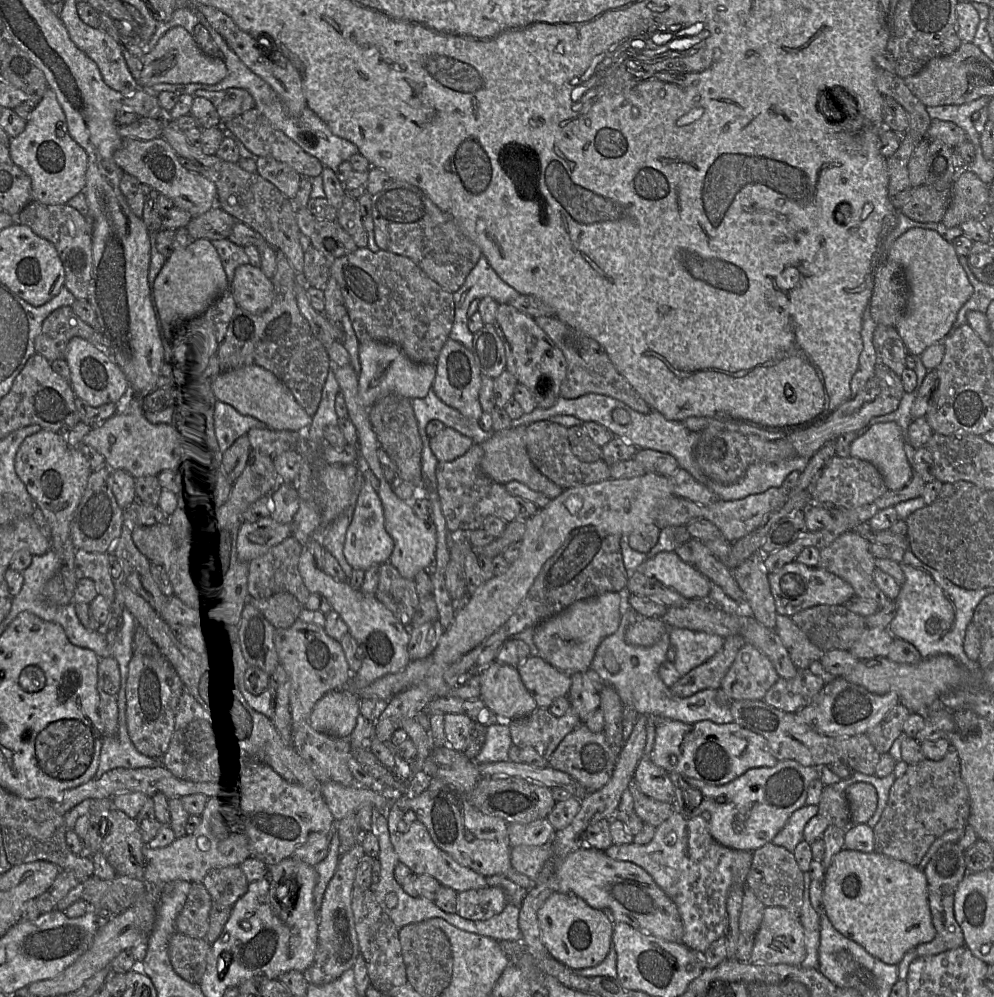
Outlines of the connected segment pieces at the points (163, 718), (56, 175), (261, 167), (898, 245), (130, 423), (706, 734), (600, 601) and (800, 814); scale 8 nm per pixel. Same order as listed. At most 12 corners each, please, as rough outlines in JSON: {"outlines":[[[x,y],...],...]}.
{"outlines":[[[133,654],[126,724],[135,748],[167,751],[184,684],[162,657]],[[49,87],[10,139],[32,200],[83,191],[88,157]],[[257,157],[257,174],[294,199],[302,179],[272,157]],[[909,229],[890,245],[908,353],[943,343],[973,286],[953,245]],[[129,386],[82,444],[135,479],[200,468],[205,453],[151,424]],[[655,720],[649,760],[722,786],[778,762],[734,722]],[[620,593],[579,600],[534,629],[540,658],[585,673],[619,628]],[[816,805],[791,814],[772,843],[793,852],[804,839],[806,824]]]}

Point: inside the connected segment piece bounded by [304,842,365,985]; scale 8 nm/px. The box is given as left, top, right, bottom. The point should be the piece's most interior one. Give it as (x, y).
(337, 950)

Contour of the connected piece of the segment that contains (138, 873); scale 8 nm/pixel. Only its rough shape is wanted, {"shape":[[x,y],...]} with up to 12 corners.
{"shape":[[118,809],[106,816],[100,852],[117,876],[143,880],[140,824]]}

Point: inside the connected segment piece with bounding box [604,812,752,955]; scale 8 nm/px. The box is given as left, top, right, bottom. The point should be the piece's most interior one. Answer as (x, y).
(696, 872)

